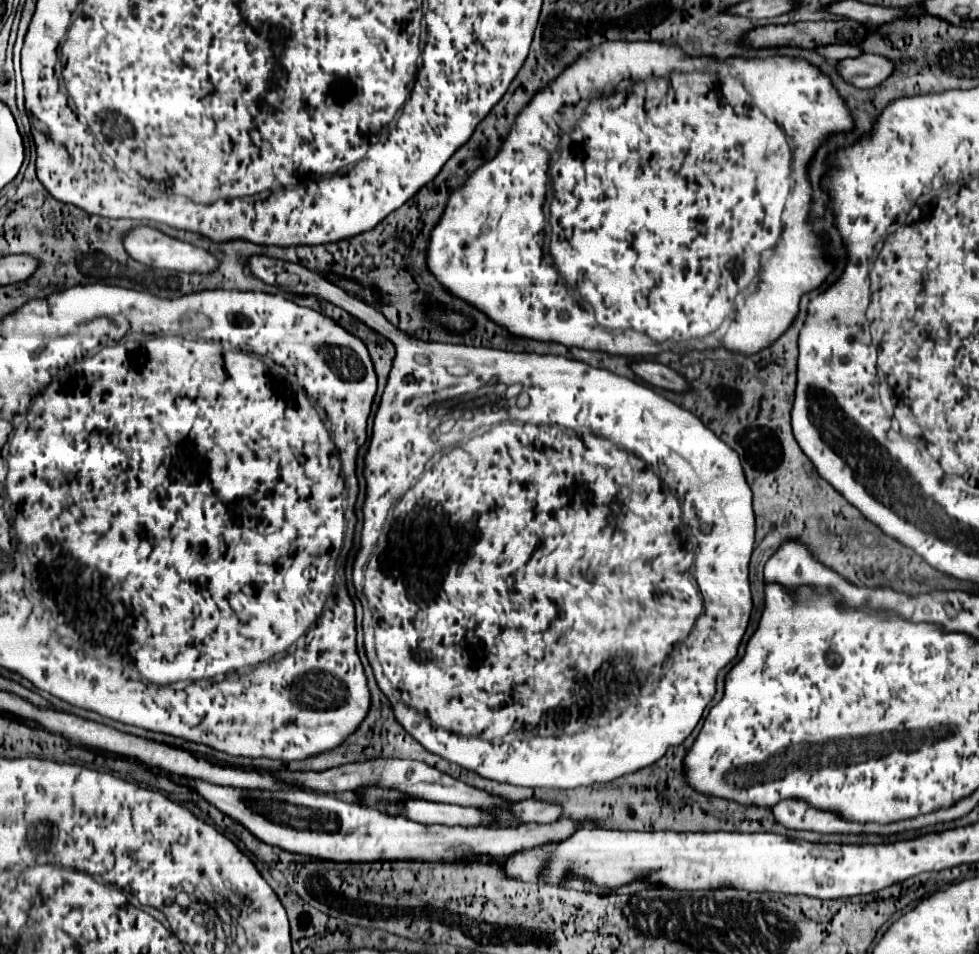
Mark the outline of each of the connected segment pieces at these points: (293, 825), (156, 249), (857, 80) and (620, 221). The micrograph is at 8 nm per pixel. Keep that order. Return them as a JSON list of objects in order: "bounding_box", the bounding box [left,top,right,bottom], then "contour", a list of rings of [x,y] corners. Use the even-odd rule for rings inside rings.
[{"bounding_box":[178,778,578,862],"contour":[[[182,778],[178,780],[182,784],[192,786],[200,796],[204,796],[212,806],[216,806],[220,812],[228,814],[242,826],[246,826],[256,838],[260,838],[266,844],[280,846],[288,852],[306,854],[322,860],[334,860],[334,862],[374,862],[374,860],[446,860],[452,858],[470,858],[472,854],[514,854],[520,850],[528,850],[546,842],[564,840],[568,838],[578,824],[574,824],[568,818],[560,818],[552,824],[520,824],[520,826],[440,826],[440,824],[416,824],[402,816],[386,816],[374,808],[366,808],[360,804],[346,804],[330,794],[320,792],[260,792],[260,790],[240,790],[240,788],[228,788],[228,786],[212,786],[202,780],[190,780]]]},{"bounding_box":[122,226,218,274],"contour":[[[138,226],[138,228],[128,230],[122,238],[122,244],[124,244],[124,250],[128,252],[128,256],[132,256],[134,260],[138,260],[146,266],[152,266],[152,268],[170,268],[170,270],[206,274],[218,266],[216,258],[212,258],[212,254],[208,254],[206,250],[196,248],[192,244],[186,244],[182,240],[176,240],[176,238],[164,234],[156,228],[150,228],[150,226]]]},{"bounding_box":[836,54,892,88],"contour":[[[862,54],[858,58],[838,60],[836,72],[856,88],[874,88],[892,74],[892,62],[876,54]]]},{"bounding_box":[428,42,852,357],"contour":[[[606,42],[600,48],[584,54],[578,62],[574,62],[570,68],[566,68],[564,74],[558,76],[546,90],[536,94],[536,98],[518,116],[510,136],[502,144],[500,154],[494,160],[480,166],[480,170],[476,170],[476,174],[472,174],[468,178],[468,182],[450,196],[450,202],[448,202],[438,226],[432,230],[432,240],[430,240],[430,248],[428,248],[428,268],[454,296],[480,308],[496,324],[508,328],[508,332],[514,336],[524,336],[524,338],[534,338],[534,340],[544,340],[544,342],[552,340],[552,342],[560,342],[568,348],[578,346],[578,348],[588,348],[588,350],[606,350],[610,354],[627,357],[656,356],[660,352],[672,348],[674,342],[680,342],[680,340],[686,340],[686,342],[682,342],[682,346],[686,346],[686,348],[698,348],[698,346],[704,348],[706,344],[712,344],[712,342],[708,342],[706,334],[712,334],[722,324],[722,320],[734,312],[734,298],[736,298],[739,308],[732,318],[732,326],[728,326],[724,344],[732,350],[740,350],[742,354],[754,354],[754,352],[770,346],[790,326],[790,322],[794,320],[794,316],[798,312],[800,296],[804,292],[818,288],[832,270],[832,266],[822,260],[822,252],[820,252],[820,246],[816,244],[816,236],[806,238],[806,232],[802,232],[802,220],[804,220],[804,224],[808,224],[806,222],[808,218],[804,218],[804,202],[800,202],[800,194],[796,194],[796,186],[790,184],[790,172],[796,174],[796,180],[802,176],[802,182],[806,182],[804,186],[806,186],[806,202],[808,202],[808,194],[810,194],[810,186],[806,180],[808,158],[814,152],[814,146],[818,146],[818,142],[824,136],[828,136],[830,132],[844,132],[844,130],[852,130],[850,110],[846,108],[840,94],[832,88],[830,80],[826,76],[822,76],[818,72],[818,68],[814,68],[806,60],[776,56],[776,58],[766,58],[766,60],[728,58],[728,60],[720,62],[720,60],[710,60],[710,58],[686,58],[678,48],[666,48],[666,46],[656,44],[656,42]],[[700,72],[718,72],[718,74],[730,74],[730,76],[718,78],[716,74],[700,74]],[[622,82],[630,82],[628,92],[616,92],[616,88]],[[574,100],[592,100],[592,102],[586,108],[582,120],[576,124],[576,130],[570,134],[572,146],[564,146],[564,150],[560,150],[558,162],[551,162],[553,156],[558,154],[564,136],[564,133],[558,130],[560,108],[564,104],[576,104]],[[548,174],[552,174],[552,182],[554,182],[554,200],[552,200],[550,212],[546,212],[548,214],[548,218],[546,218],[544,202],[546,202],[546,186],[550,182]],[[772,202],[776,202],[776,206],[780,206],[780,202],[786,202],[786,208],[782,214],[784,232],[782,232],[782,224],[776,226],[776,220],[772,220],[772,216],[768,216],[768,206],[772,206]],[[548,222],[552,224],[552,238],[550,238],[550,242],[546,240],[546,244],[544,244],[544,226],[548,226]],[[766,236],[780,236],[780,242],[776,246],[772,246],[772,250],[764,250],[764,246],[766,246],[764,238]],[[762,250],[764,250],[764,254],[760,254],[760,282],[756,286],[748,286],[746,290],[738,294],[740,288],[738,288],[736,278],[740,276],[740,270],[744,264],[744,254],[746,252],[756,254]]]}]

